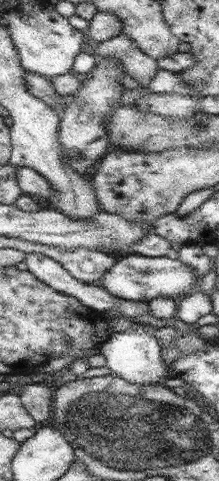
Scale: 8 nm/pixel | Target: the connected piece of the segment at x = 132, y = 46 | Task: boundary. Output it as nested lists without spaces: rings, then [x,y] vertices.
[[[113,36],[95,48],[95,56],[115,56],[121,62],[123,74],[129,74],[133,82],[139,84],[139,88],[147,88],[151,78],[155,76],[157,60],[141,52],[141,48],[131,40],[129,36]]]

